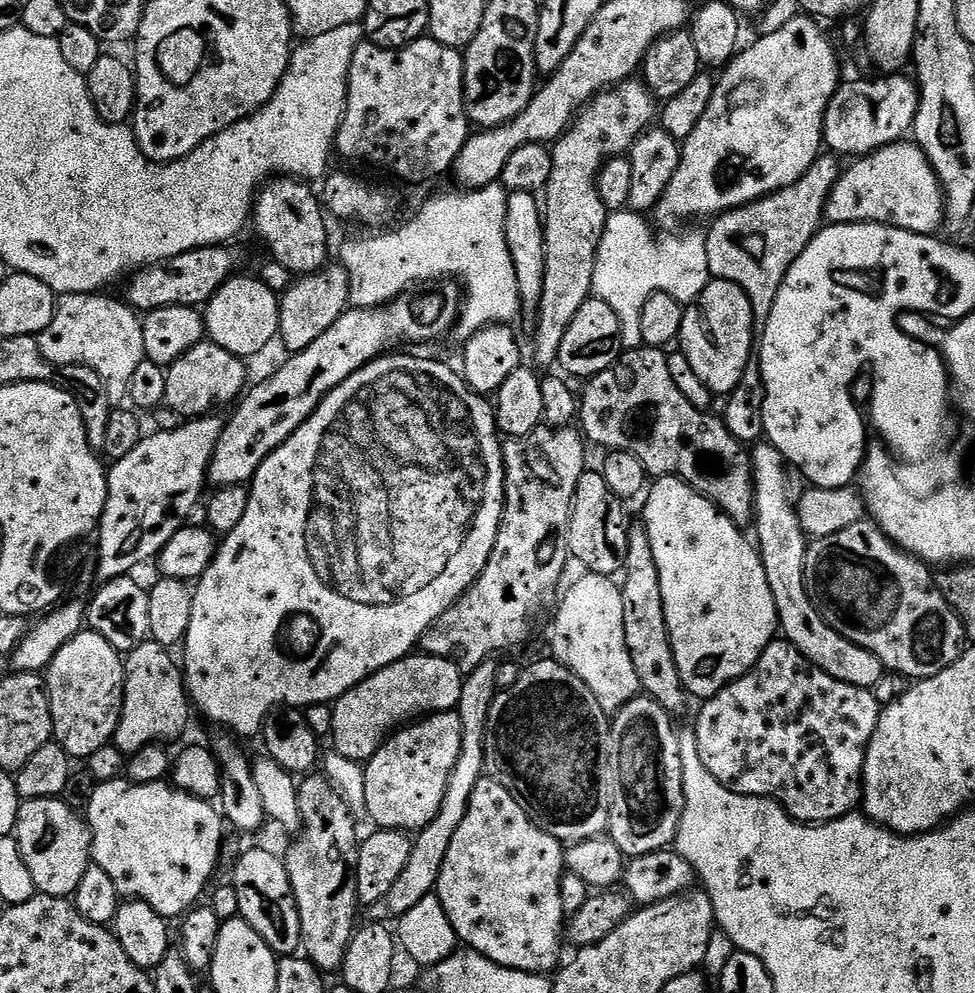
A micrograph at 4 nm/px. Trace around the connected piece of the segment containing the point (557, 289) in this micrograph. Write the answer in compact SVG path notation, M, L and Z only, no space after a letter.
M629 78L623 84L595 96L592 103L587 105L576 117L568 131L551 145L552 170L548 179L546 195L542 200L545 286L539 306L538 323L540 322L540 325L536 328L537 362L535 361L535 363L541 369L548 368L551 364L555 365L559 361L562 338L566 338L566 330L574 322L574 314L578 314L578 310L582 310L584 303L593 295L592 283L594 282L596 259L610 215L610 211L599 196L600 172L603 171L609 160L631 153L636 140L653 127L657 116L658 101L653 96L652 89L639 79Z

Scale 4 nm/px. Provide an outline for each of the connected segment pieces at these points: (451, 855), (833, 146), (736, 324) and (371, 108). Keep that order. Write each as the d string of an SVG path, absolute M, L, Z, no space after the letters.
M481 778L474 786L472 797L466 810L466 818L462 818L462 826L458 826L458 831L454 834L454 839L450 842L450 850L446 850L446 862L442 862L442 874L436 883L435 895L442 902L442 910L446 910L446 918L450 918L450 926L454 926L454 934L461 945L467 946L471 951L482 954L490 958L503 968L518 970L519 972L533 972L539 976L552 974L561 967L560 960L560 939L563 941L566 936L566 913L562 910L562 886L560 880L566 871L566 848L559 840L546 834L538 825L528 817L527 810L515 800L498 782L490 778Z
M904 74L880 79L884 80L845 81L837 88L824 116L823 141L831 153L842 158L863 158L886 145L901 141L907 137L904 135L913 131L920 109L919 85L913 79L908 80Z
M711 279L695 305L685 309L678 345L685 350L693 374L710 391L728 396L741 384L756 348L754 319L748 292L726 279Z
M421 38L404 48L379 48L367 42L354 50L348 75L348 108L336 135L335 147L348 160L361 160L393 172L400 180L420 184L451 169L470 135L464 103L464 57L461 49Z

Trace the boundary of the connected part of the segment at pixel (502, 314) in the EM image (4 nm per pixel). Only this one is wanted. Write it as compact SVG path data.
M499 182L485 188L455 191L444 192L441 196L426 201L421 206L420 213L409 224L404 224L393 232L384 232L381 236L374 237L369 248L349 250L346 267L348 281L352 287L350 300L355 307L387 306L397 297L405 295L417 286L440 282L445 278L458 278L464 297L460 319L454 329L455 335L467 338L484 328L491 327L492 324L511 325L512 319L516 315L517 317L521 315L518 277L515 274L514 259L511 257L506 238L509 193Z

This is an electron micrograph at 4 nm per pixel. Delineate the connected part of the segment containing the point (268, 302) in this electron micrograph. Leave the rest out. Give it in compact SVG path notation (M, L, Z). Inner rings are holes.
M238 274L218 289L203 309L204 327L211 343L241 358L256 356L280 331L280 301L263 280Z

